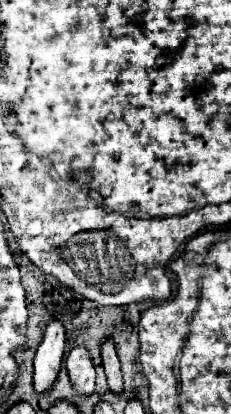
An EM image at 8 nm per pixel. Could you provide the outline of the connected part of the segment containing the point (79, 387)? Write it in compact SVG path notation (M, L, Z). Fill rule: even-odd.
M74 346L68 352L66 370L68 370L70 382L72 382L72 386L74 386L78 396L90 396L90 394L94 394L96 370L94 370L90 354L88 354L88 350L84 346Z

